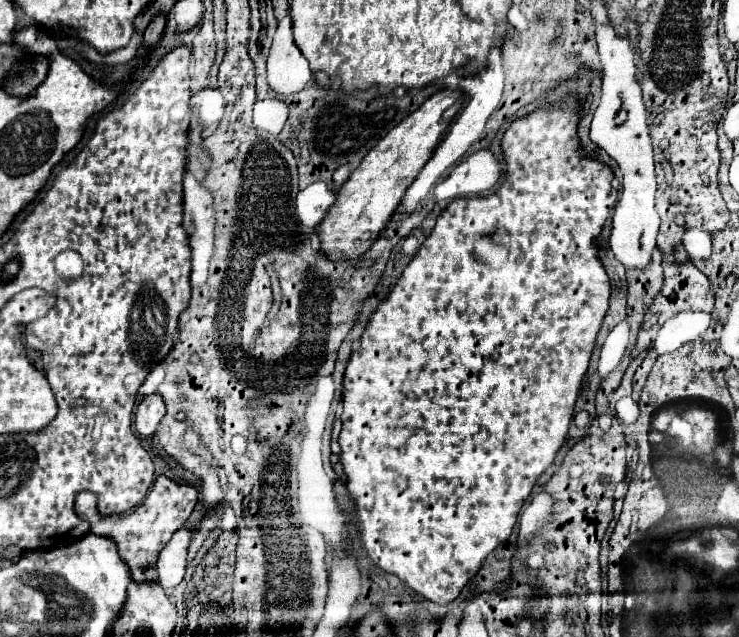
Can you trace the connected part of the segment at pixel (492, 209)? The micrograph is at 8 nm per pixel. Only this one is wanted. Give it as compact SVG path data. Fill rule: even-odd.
M568 97L558 109L540 109L510 125L502 137L502 151L506 157L506 179L494 195L454 199L436 219L432 233L426 237L416 257L408 263L398 285L378 305L372 315L360 347L352 353L344 373L342 397L342 465L348 477L348 491L356 503L356 527L368 555L384 571L398 575L416 593L438 605L452 603L462 587L478 573L482 561L512 533L522 503L530 495L536 479L552 465L560 445L566 439L570 421L574 417L574 403L582 385L588 361L600 331L602 319L608 311L610 279L598 259L594 245L604 221L608 219L618 191L612 187L614 173L596 159L582 155L578 147L578 101Z

